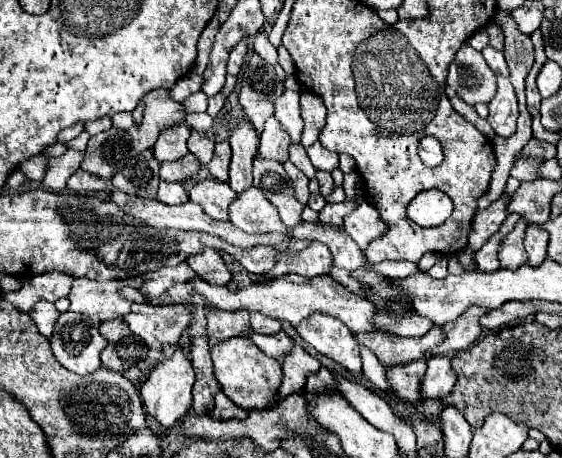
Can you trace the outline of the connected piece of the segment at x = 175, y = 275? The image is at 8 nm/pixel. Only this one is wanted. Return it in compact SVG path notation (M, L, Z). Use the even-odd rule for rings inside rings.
M186 261L178 263L176 267L170 267L170 269L158 269L154 273L146 273L142 277L142 287L140 287L140 293L150 297L150 299L156 299L160 297L164 291L168 291L172 285L176 283L188 283L188 279L192 281L196 277L196 273L188 267Z

